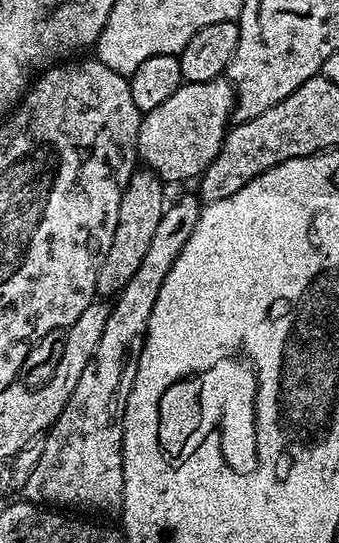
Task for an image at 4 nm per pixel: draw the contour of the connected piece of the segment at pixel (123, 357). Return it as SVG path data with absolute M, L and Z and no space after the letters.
M196 195L193 196L181 196L174 204L172 201L166 207L163 218L159 218L155 235L151 238L151 250L147 250L143 262L139 262L139 270L135 270L131 282L127 282L125 289L118 292L112 301L114 304L113 308L108 309L107 326L103 326L103 338L99 338L99 346L95 346L95 358L87 362L87 370L83 370L67 406L63 406L63 414L59 414L56 422L44 433L43 455L39 457L35 470L31 470L31 478L27 478L23 489L24 499L28 503L48 506L53 510L68 510L73 514L94 512L97 515L94 517L97 518L116 517L120 513L123 498L121 443L127 398L131 394L131 386L139 370L139 354L143 354L151 310L155 310L155 300L159 298L163 278L167 278L171 266L175 266L175 258L179 258L183 246L187 246L187 238L191 238L201 217L202 201Z

